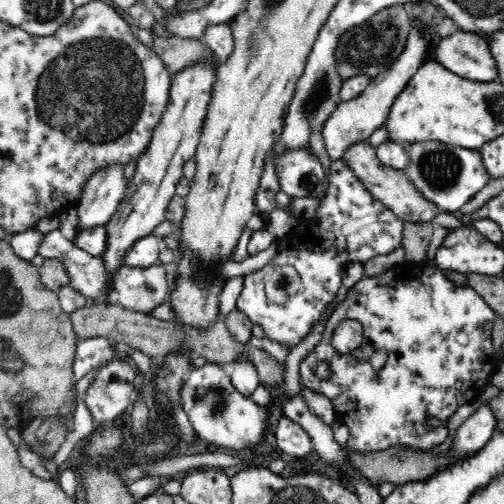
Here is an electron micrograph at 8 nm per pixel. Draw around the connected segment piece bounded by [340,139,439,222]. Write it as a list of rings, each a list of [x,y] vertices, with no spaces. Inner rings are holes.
[[[362,139],[352,143],[343,150],[341,161],[344,166],[349,166],[355,177],[362,183],[362,186],[371,192],[371,195],[379,200],[386,208],[394,211],[398,218],[403,221],[424,222],[430,221],[435,214],[439,213],[439,208],[428,202],[414,187],[409,183],[407,176],[395,168],[384,166],[376,156],[375,148],[368,139]]]

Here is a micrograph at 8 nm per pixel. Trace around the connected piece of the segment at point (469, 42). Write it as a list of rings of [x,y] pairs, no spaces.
[[[459,31],[432,43],[433,60],[450,72],[473,81],[496,81],[497,74],[488,45],[473,33]]]

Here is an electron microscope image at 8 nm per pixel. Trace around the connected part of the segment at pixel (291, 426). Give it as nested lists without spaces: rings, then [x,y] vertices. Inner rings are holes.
[[[278,416],[273,426],[273,434],[278,448],[288,459],[305,457],[313,451],[308,433],[290,418]]]

